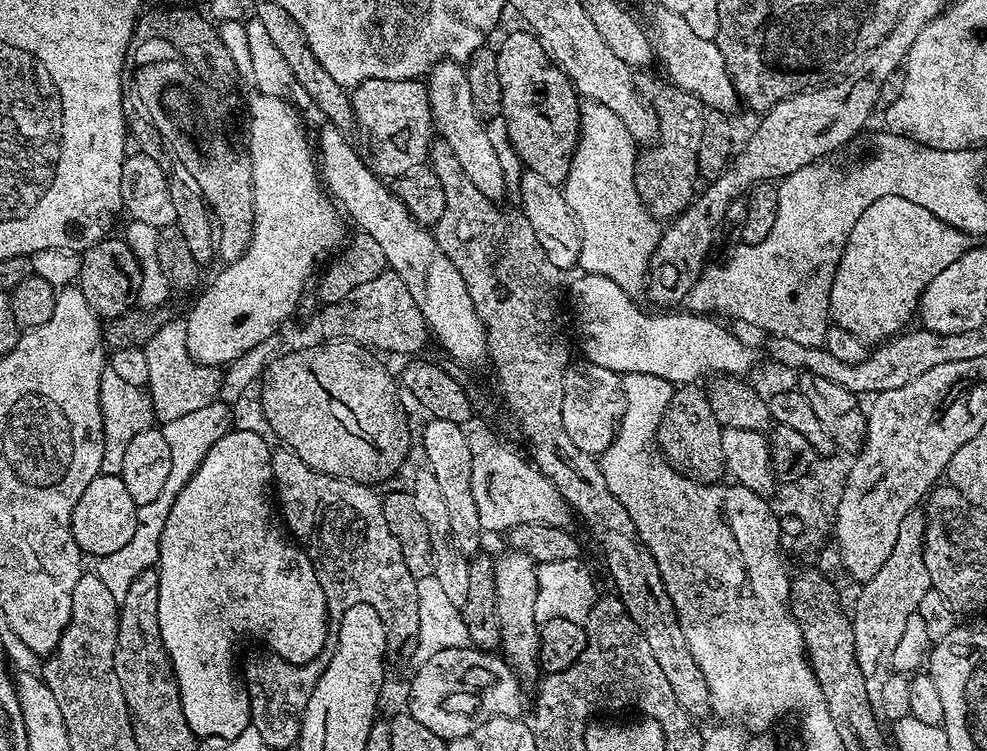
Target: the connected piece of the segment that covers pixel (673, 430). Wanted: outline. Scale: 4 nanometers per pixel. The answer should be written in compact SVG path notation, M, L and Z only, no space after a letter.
M699 383L681 384L673 391L660 425L656 427L655 447L662 453L665 463L687 480L715 484L726 472L722 458L722 429L714 418L714 410L710 410L707 391L700 387Z

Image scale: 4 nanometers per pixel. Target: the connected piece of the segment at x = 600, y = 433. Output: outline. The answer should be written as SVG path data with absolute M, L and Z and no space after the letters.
M581 359L579 363L569 363L562 378L562 426L566 428L570 442L574 442L578 450L596 458L612 445L612 439L616 436L616 427L619 426L624 413L624 388L621 377L617 373L606 370L606 366L594 366L586 359Z

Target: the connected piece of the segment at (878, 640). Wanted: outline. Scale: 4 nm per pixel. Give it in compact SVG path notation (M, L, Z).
M913 510L906 514L906 518L902 518L902 526L898 526L898 542L894 542L890 558L886 558L882 568L872 578L863 581L861 588L864 589L856 596L856 609L850 612L854 654L872 702L879 701L882 682L886 682L890 674L894 646L898 646L909 620L916 616L916 607L918 602L922 602L922 594L930 590L923 550L925 527L926 516L923 511Z

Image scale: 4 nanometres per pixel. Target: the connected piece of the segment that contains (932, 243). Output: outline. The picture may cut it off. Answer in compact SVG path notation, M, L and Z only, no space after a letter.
M893 196L870 202L862 218L854 222L854 230L850 230L850 238L836 267L828 303L831 323L868 342L897 335L911 316L913 319L920 293L934 274L942 274L942 270L962 258L969 247L967 234L934 218L934 214L922 210L918 202Z

